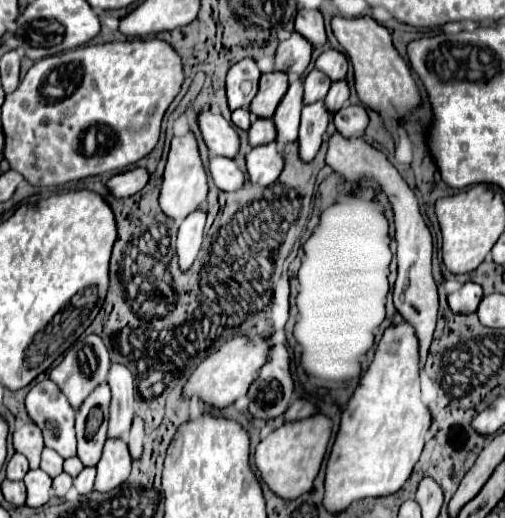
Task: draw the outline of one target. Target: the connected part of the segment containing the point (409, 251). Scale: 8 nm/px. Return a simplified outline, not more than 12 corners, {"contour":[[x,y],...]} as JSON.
{"contour":[[334,133],[326,163],[376,181],[394,211],[394,307],[426,363],[436,327],[432,235],[386,155]]}

